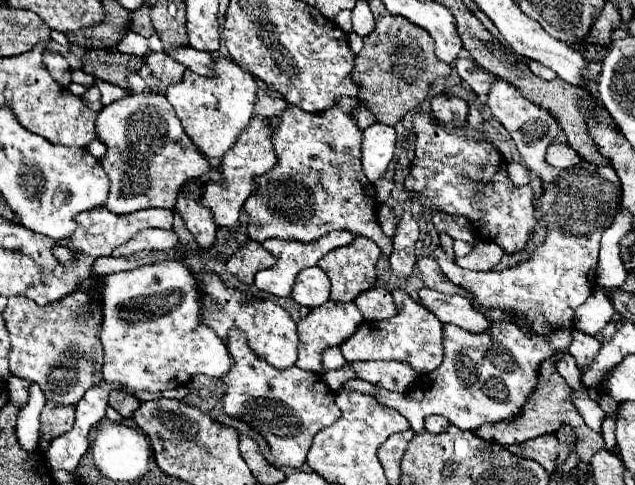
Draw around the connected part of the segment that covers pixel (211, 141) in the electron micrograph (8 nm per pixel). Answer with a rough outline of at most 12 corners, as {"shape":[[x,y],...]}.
{"shape":[[229,55],[167,87],[185,133],[211,159],[253,117],[257,81]]}

